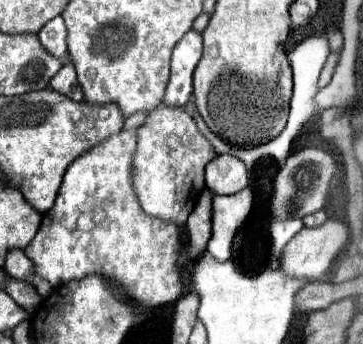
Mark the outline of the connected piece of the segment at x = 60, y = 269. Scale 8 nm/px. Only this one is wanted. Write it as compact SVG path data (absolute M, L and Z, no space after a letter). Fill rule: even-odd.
M119 130L117 134L111 134L109 140L105 138L101 144L79 156L67 168L55 204L43 216L41 228L33 238L33 242L29 244L29 258L35 264L37 276L45 278L53 286L65 284L81 276L99 274L117 280L123 292L143 308L155 308L175 302L183 294L183 282L177 266L177 260L183 254L183 242L179 224L165 222L161 218L143 212L131 180L135 148L137 148L137 130Z

